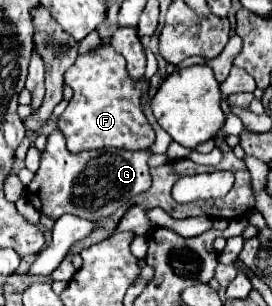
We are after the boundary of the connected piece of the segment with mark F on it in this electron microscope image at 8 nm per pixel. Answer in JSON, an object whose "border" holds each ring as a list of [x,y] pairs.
{"border":[[[110,44],[78,56],[78,60],[64,74],[64,82],[74,90],[74,96],[68,102],[68,108],[64,110],[64,114],[58,118],[58,130],[64,134],[66,146],[72,154],[78,154],[84,150],[108,148],[108,146],[122,148],[122,150],[144,150],[154,144],[154,128],[146,120],[142,112],[142,104],[140,104],[142,94],[148,90],[148,82],[144,76],[134,80],[126,70],[124,58],[116,50],[112,50]]]}

